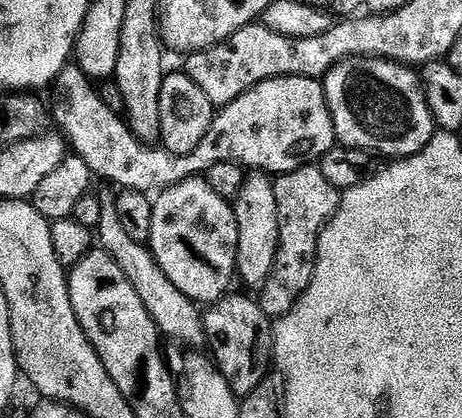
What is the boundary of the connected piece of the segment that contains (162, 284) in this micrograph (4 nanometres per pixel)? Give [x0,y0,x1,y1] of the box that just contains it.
[97,200,205,347]

